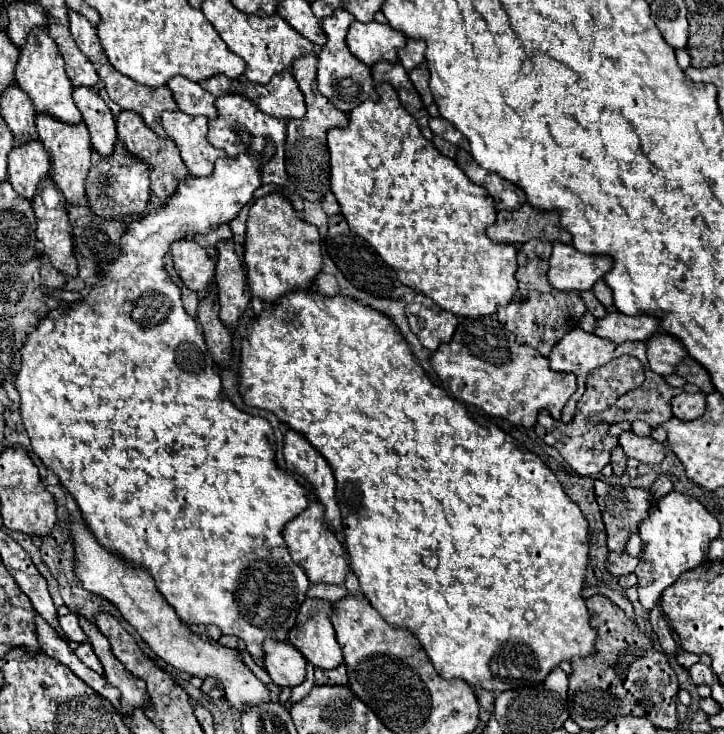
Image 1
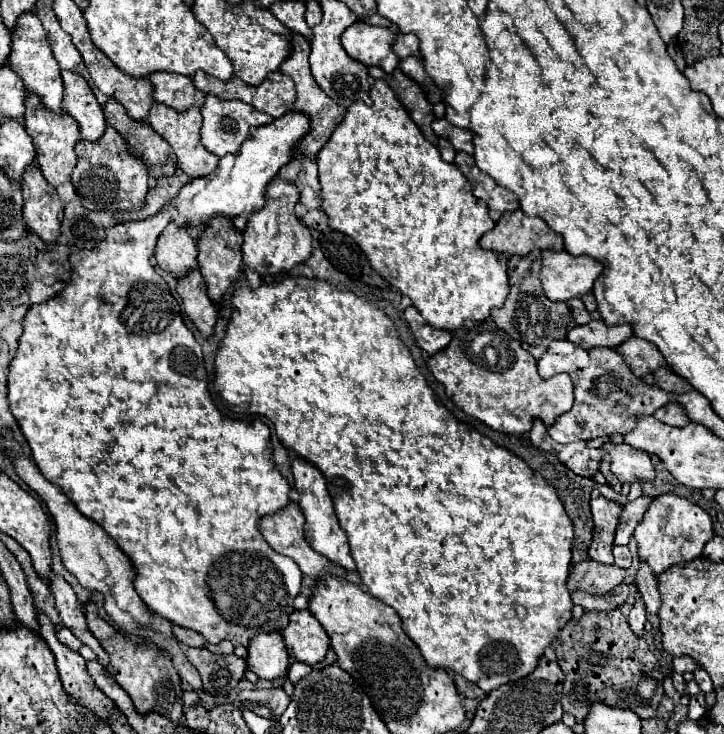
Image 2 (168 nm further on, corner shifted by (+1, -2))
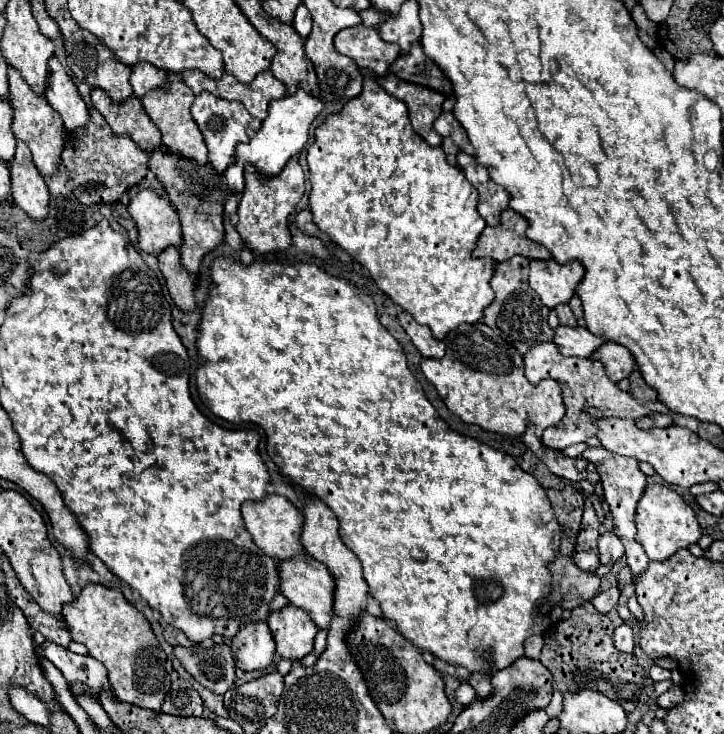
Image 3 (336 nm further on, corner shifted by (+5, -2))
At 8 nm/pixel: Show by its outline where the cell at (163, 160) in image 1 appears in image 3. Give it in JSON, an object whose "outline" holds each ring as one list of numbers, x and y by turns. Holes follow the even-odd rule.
{"outline":[[94,88,90,92,90,98,92,98,94,108,106,118,108,126,116,134,130,134,132,140,144,152,152,152,162,146,162,134,160,134,158,126,154,122,150,122,140,98,132,96,132,98,126,98,124,102,116,104,100,88]]}

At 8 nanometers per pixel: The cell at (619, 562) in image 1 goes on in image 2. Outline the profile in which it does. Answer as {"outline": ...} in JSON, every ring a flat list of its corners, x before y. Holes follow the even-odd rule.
{"outline":[[586,560,572,566,572,572,568,576,568,588,570,592,578,588,590,594,606,594,614,586,618,586,624,580,624,576,626,576,626,570,620,566]]}

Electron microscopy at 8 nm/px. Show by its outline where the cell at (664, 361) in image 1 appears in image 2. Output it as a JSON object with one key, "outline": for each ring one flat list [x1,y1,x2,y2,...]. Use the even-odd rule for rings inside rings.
{"outline":[[632,336,618,350,620,350,620,354,624,354,624,360,630,364,630,368,636,376,646,376,666,364,662,352,644,338]]}

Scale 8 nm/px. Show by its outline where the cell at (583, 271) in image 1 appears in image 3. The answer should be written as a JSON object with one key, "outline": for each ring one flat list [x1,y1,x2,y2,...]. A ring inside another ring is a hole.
{"outline":[[530,260,530,288,548,308,566,304,574,296,574,288,582,276,584,266,576,260,568,264,558,264,554,260]]}

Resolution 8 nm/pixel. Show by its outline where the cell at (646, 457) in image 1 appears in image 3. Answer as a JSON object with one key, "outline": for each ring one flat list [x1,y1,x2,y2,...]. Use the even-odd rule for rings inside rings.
{"outline":[[586,448,580,458,592,462,600,474,600,482,604,486,604,500,610,506,612,512,612,520,614,520,614,534,622,540,624,548,626,548,626,562,632,568,632,576,638,578,646,566,648,566,648,556,644,554,642,546,634,540,636,536,636,526,634,526,634,514,636,514,636,502,640,500,644,488,646,488,646,476,640,472,638,468,638,460,634,458,624,458,618,454,612,454,604,448]]}

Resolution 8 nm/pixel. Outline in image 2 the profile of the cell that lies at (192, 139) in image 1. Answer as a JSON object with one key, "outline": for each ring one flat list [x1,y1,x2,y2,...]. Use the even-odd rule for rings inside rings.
{"outline":[[160,102,152,104,148,122,152,128,156,128,156,132,172,146,174,154,178,156,178,168,182,172,186,172,190,178,200,178,200,176,208,176,216,170,218,166,218,156,208,152,202,144,200,144,200,128,202,128,202,116,198,110,186,110,186,112,176,112]]}

